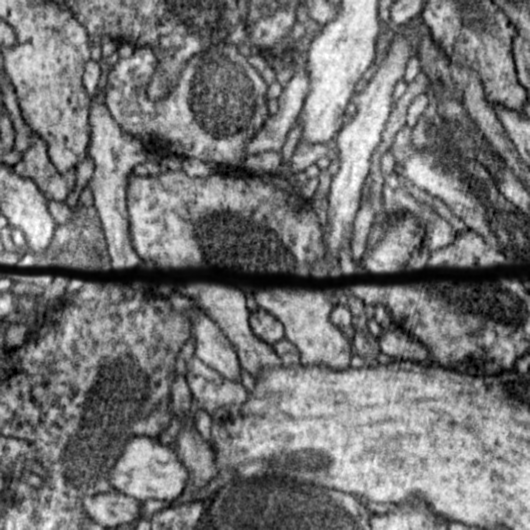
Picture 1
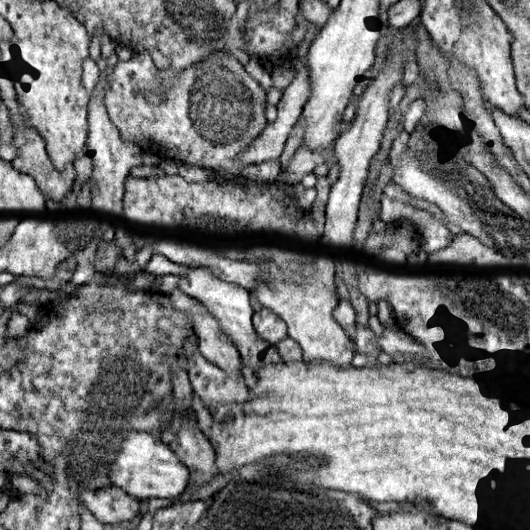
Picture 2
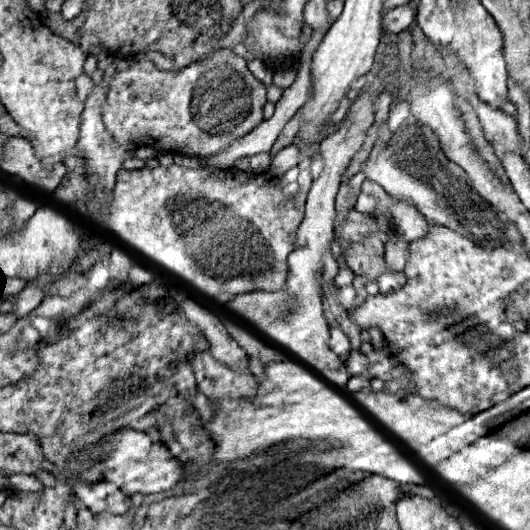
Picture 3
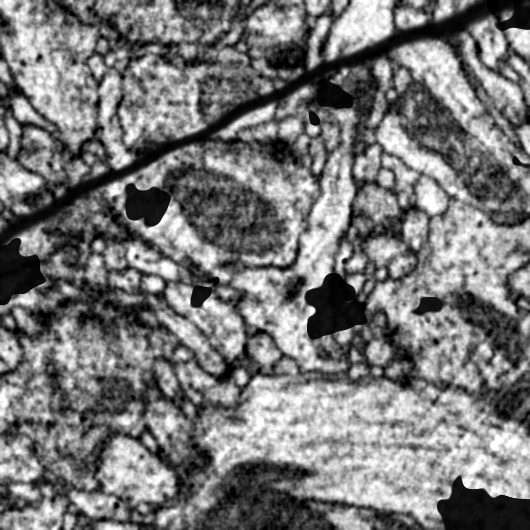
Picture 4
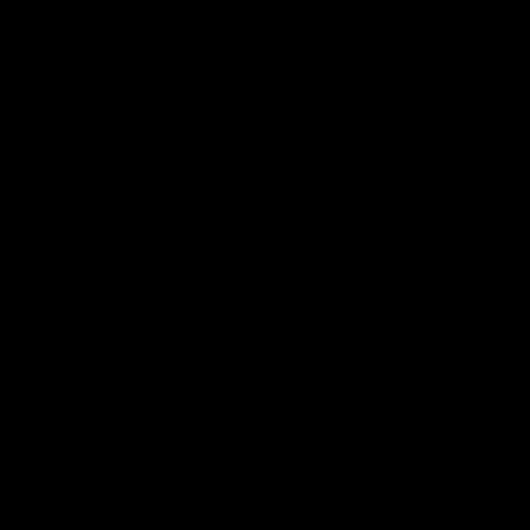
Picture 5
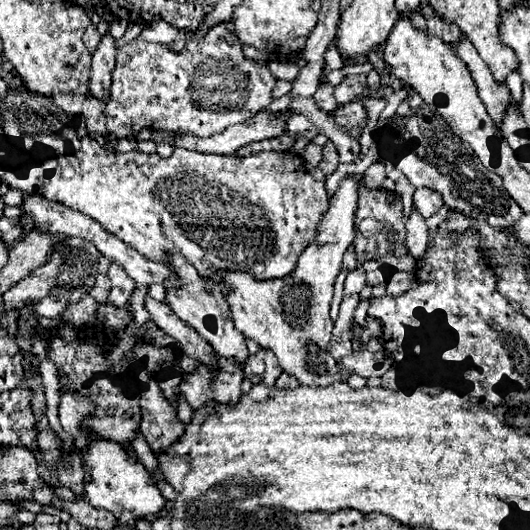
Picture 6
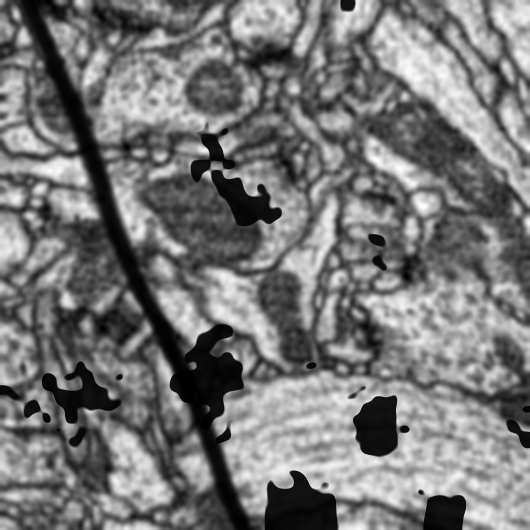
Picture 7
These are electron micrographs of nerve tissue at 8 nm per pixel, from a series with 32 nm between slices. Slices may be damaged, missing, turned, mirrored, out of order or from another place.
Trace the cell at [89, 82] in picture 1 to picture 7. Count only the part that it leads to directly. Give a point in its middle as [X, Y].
[83, 47]

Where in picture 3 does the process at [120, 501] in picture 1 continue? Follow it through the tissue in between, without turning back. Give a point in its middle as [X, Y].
[101, 497]

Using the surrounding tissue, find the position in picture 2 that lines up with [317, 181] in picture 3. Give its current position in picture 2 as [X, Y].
[337, 187]

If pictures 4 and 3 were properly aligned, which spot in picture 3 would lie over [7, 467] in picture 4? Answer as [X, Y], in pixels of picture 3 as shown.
[12, 460]

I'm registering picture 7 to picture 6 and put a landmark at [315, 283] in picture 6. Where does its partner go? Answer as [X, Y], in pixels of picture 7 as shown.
[299, 277]

